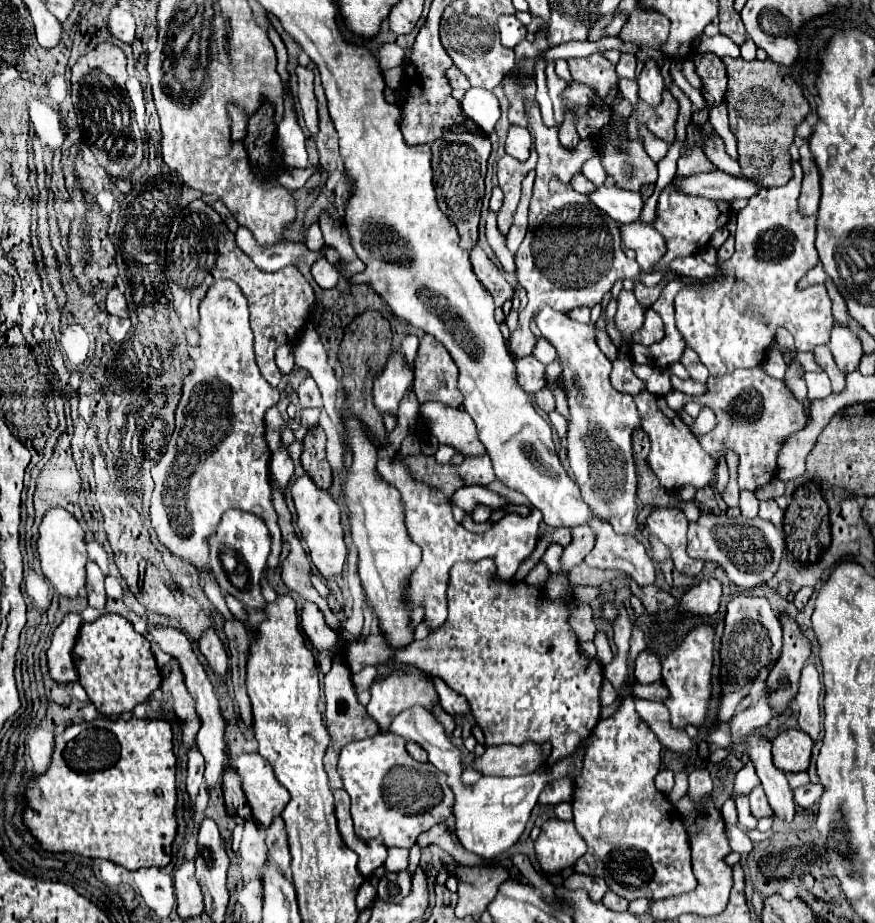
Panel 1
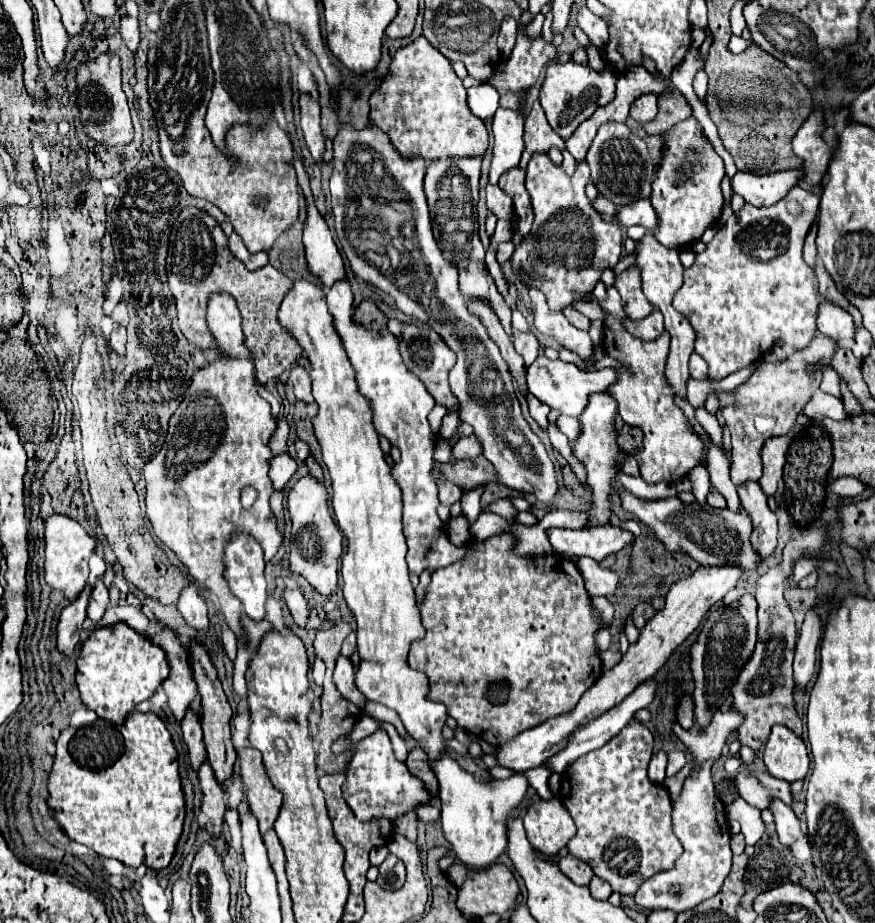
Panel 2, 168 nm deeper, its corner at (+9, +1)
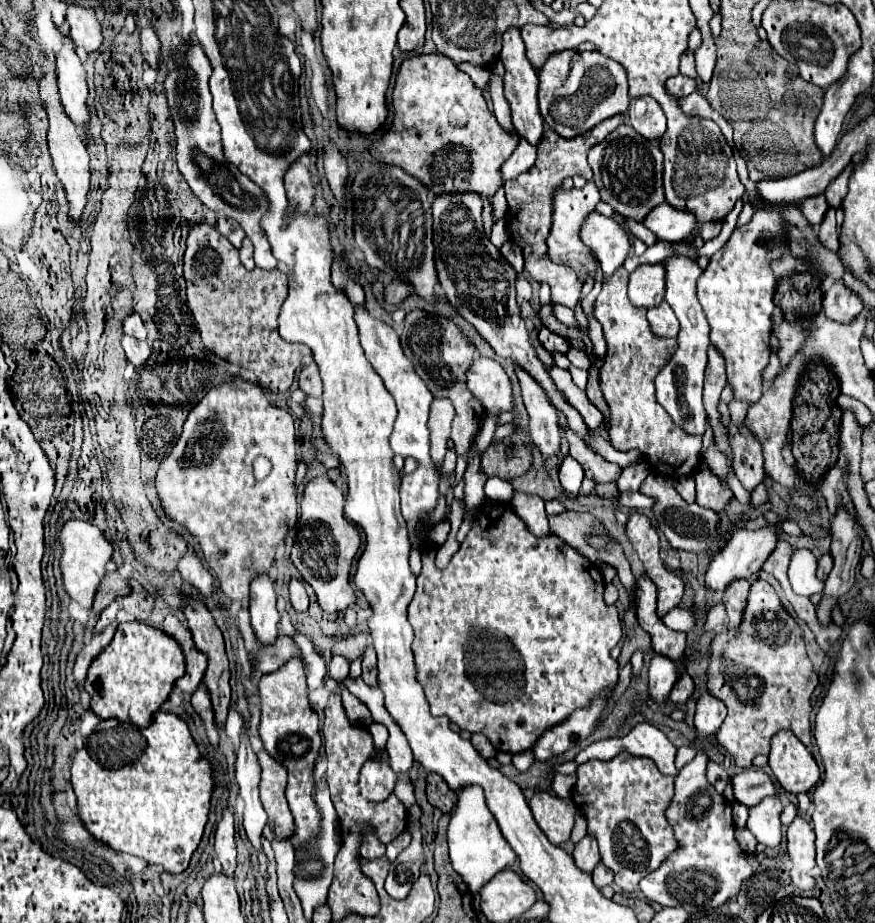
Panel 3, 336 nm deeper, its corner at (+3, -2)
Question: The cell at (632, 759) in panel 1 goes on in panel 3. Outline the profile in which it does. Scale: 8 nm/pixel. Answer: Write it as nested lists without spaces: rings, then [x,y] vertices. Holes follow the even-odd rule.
[[[619,753],[611,761],[587,761],[577,767],[577,785],[573,789],[571,801],[587,819],[587,835],[595,837],[599,843],[601,861],[615,873],[615,883],[623,893],[633,893],[639,881],[655,871],[679,845],[675,841],[671,823],[667,821],[667,805],[671,803],[673,777],[665,777],[657,771],[649,757],[631,757],[631,753]]]

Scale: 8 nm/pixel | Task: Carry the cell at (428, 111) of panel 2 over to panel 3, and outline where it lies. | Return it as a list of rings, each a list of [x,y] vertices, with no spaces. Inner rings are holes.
[[[429,53],[429,55],[415,55],[407,57],[399,73],[395,77],[395,87],[391,95],[393,105],[393,121],[391,127],[383,133],[377,133],[377,141],[371,141],[369,151],[375,159],[399,165],[409,175],[417,177],[431,189],[431,197],[441,193],[463,193],[463,191],[475,191],[483,197],[493,197],[495,191],[501,187],[501,163],[513,153],[519,139],[515,135],[509,135],[495,119],[495,115],[487,109],[485,97],[481,89],[473,85],[467,73],[463,73],[449,57],[443,57],[441,53]]]

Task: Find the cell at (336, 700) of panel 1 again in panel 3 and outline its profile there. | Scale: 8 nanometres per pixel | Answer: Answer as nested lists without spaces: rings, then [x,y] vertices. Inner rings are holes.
[[[357,633],[357,635],[349,635],[345,639],[339,639],[333,647],[333,655],[341,655],[351,663],[353,659],[357,659],[361,655],[361,651],[365,647],[367,647],[367,635]]]

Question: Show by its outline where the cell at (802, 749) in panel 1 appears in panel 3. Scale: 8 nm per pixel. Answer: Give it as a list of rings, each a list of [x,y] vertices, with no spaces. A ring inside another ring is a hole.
[[[779,731],[771,739],[769,767],[789,793],[807,793],[819,781],[819,767],[813,755],[791,731]]]

